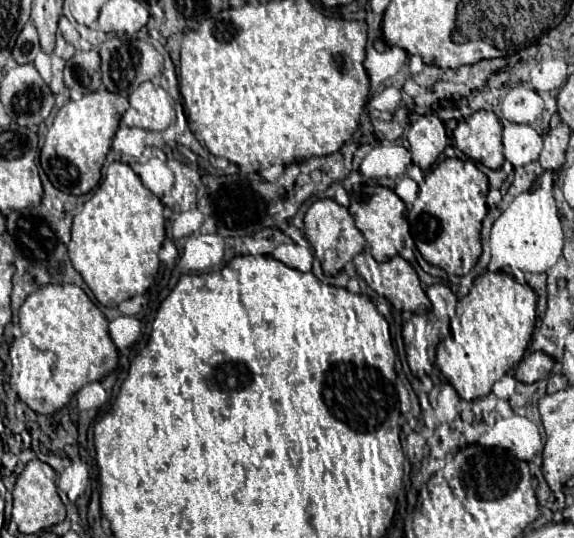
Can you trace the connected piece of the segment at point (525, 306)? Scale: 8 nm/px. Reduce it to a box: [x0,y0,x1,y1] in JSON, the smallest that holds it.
[435,273,537,401]

